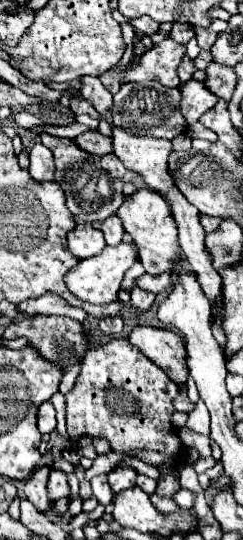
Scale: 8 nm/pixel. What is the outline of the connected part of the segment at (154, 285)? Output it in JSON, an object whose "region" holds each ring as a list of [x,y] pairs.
{"region":[[[163,271],[161,275],[143,275],[143,277],[139,277],[137,281],[135,281],[135,285],[139,287],[139,289],[145,289],[145,291],[151,291],[151,293],[161,293],[161,291],[165,291],[165,289],[169,289],[169,285],[171,285],[171,271]]]}

